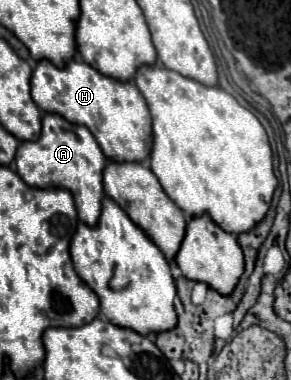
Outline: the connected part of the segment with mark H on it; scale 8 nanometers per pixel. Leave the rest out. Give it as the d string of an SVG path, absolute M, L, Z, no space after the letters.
M72 59L64 69L40 61L32 73L32 97L44 113L56 113L68 123L88 127L110 161L140 163L150 157L152 121L148 105L132 81L106 77L80 59Z

